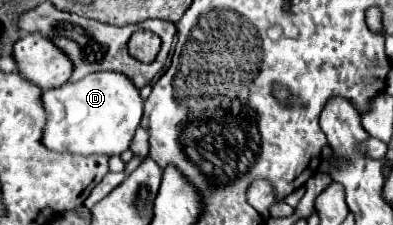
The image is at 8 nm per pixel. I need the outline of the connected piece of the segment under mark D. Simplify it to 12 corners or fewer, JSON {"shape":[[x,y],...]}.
{"shape":[[94,72],[44,90],[42,144],[122,154],[142,118],[138,88]]}

